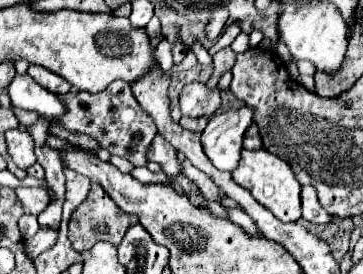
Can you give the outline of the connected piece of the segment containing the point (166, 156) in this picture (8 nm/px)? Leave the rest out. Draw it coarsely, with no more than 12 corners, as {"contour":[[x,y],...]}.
{"contour":[[155,136],[147,148],[147,160],[163,166],[163,172],[175,176],[181,172],[177,150]]}

